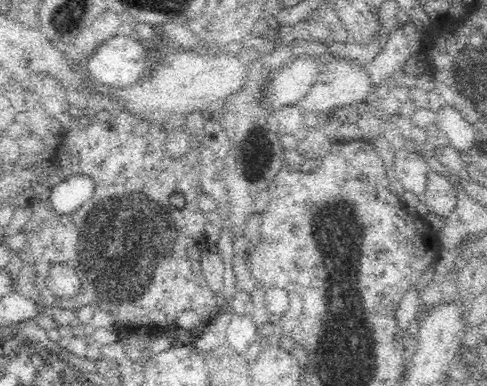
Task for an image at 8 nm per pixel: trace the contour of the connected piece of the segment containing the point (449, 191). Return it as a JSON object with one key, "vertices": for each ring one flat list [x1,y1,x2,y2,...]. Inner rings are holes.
{"vertices":[[430,169,427,174,427,185,421,199,426,204,428,213,448,216,456,208,458,195,456,195,456,190,450,180]]}

